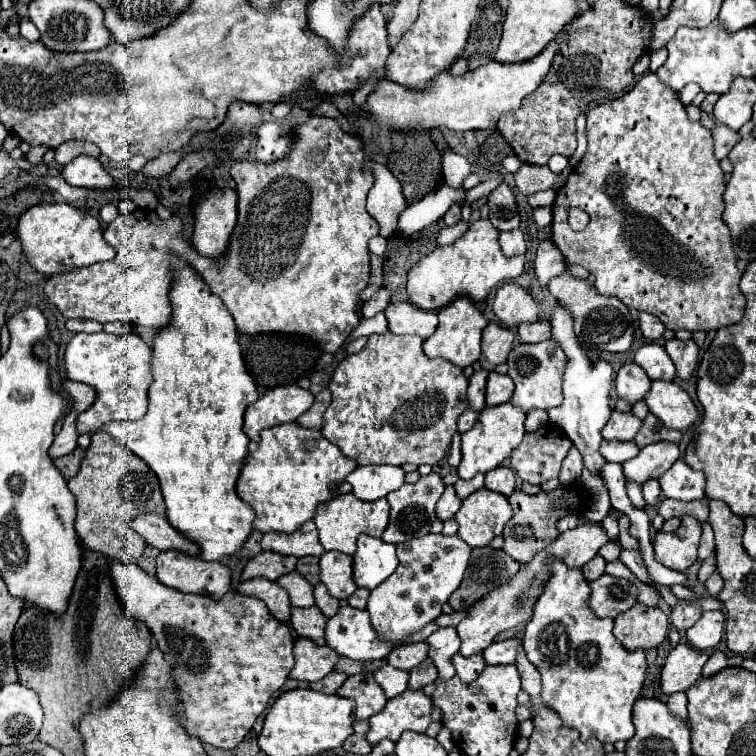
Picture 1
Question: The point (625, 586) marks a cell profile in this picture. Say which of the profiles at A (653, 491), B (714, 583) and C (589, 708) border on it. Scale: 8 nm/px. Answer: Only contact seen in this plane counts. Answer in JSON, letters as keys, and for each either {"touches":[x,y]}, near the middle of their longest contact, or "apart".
{"A":"apart","B":"apart","C":{"touches":[590,606]}}

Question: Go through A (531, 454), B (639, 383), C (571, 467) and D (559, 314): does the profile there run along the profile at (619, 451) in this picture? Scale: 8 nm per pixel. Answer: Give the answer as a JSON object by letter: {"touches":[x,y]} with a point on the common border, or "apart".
{"A":"apart","B":"apart","C":"apart","D":{"touches":[600,452]}}

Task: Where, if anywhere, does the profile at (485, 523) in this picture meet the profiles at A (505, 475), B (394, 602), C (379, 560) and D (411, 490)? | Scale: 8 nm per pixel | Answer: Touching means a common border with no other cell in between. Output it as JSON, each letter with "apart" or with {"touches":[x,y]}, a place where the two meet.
{"A":{"touches":[495,491]},"B":{"touches":[464,540]},"C":"apart","D":"apart"}

